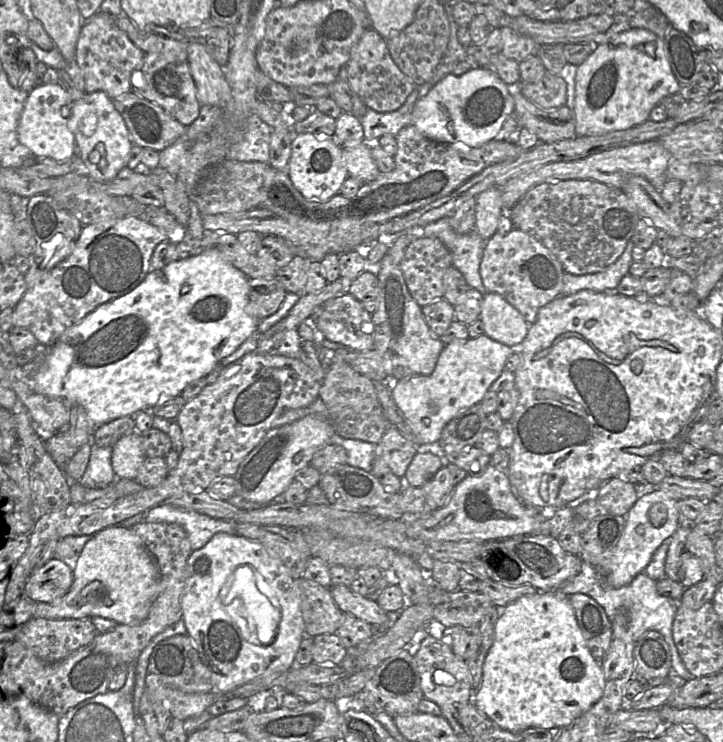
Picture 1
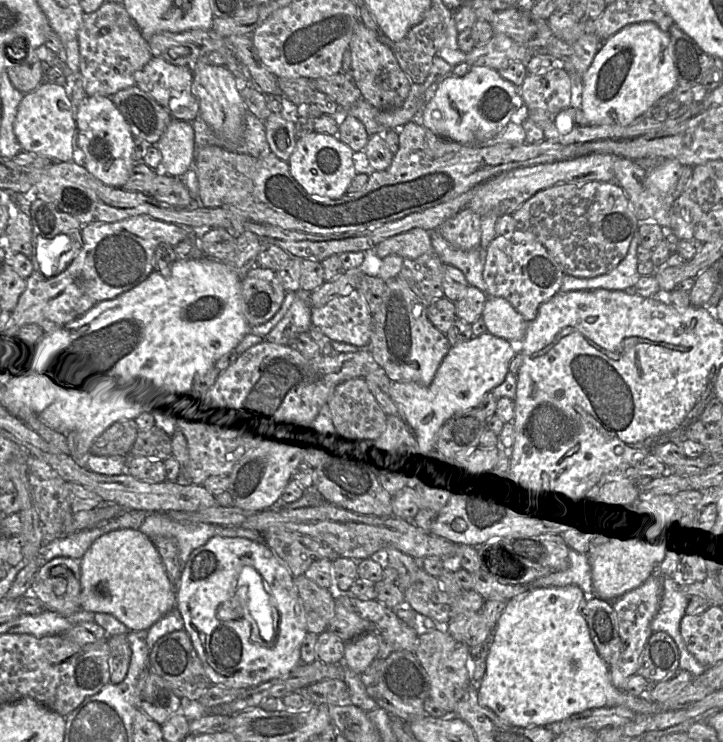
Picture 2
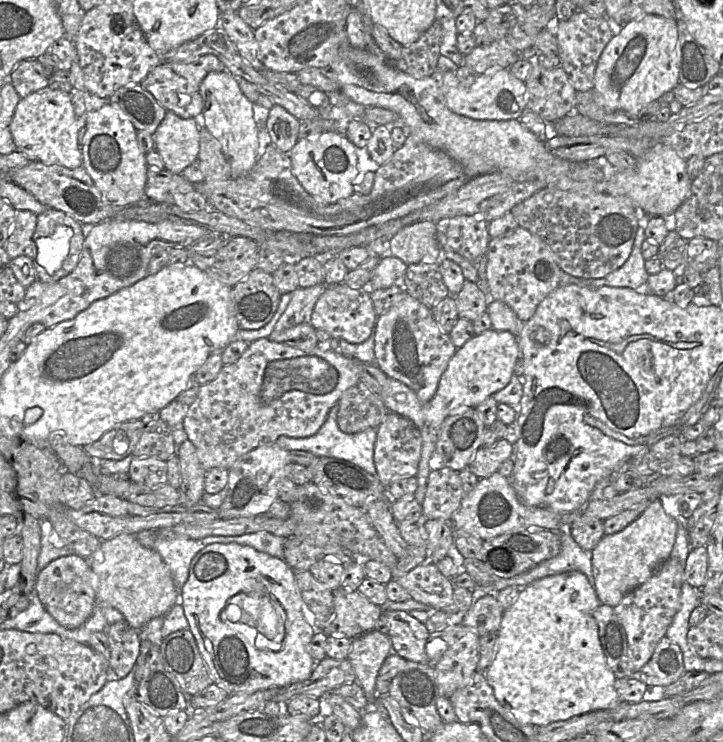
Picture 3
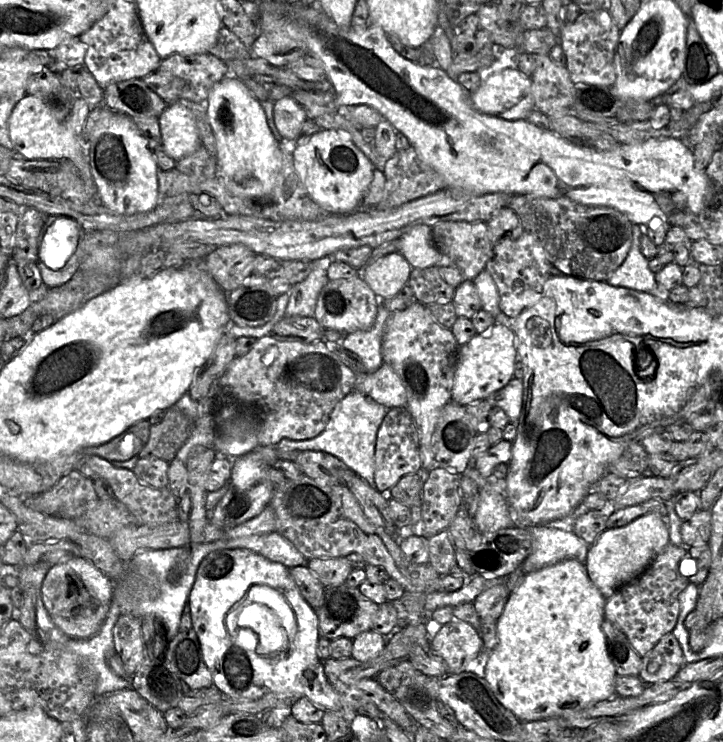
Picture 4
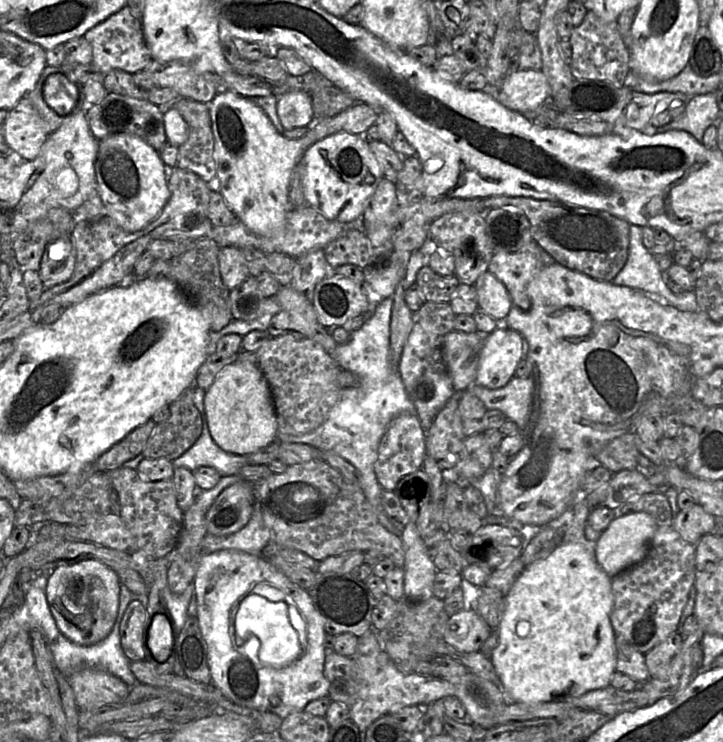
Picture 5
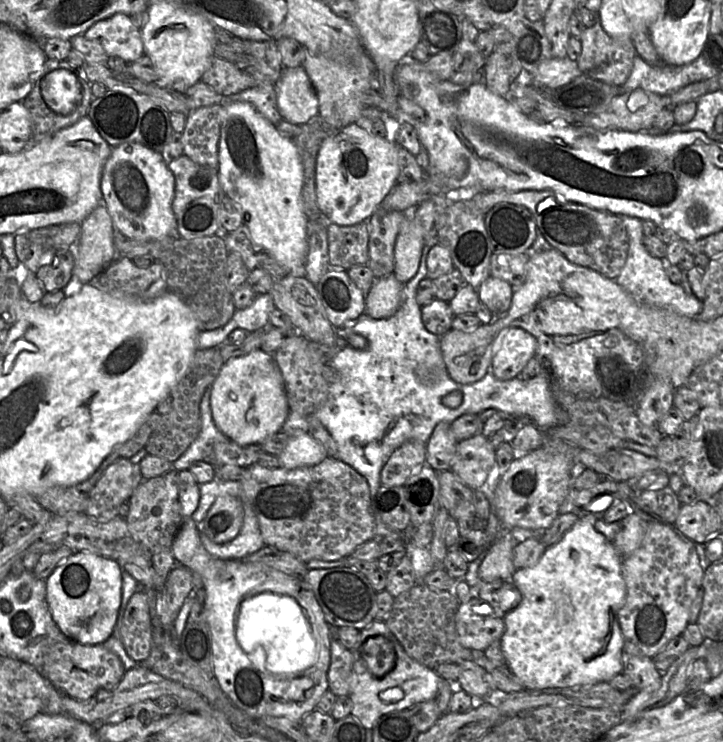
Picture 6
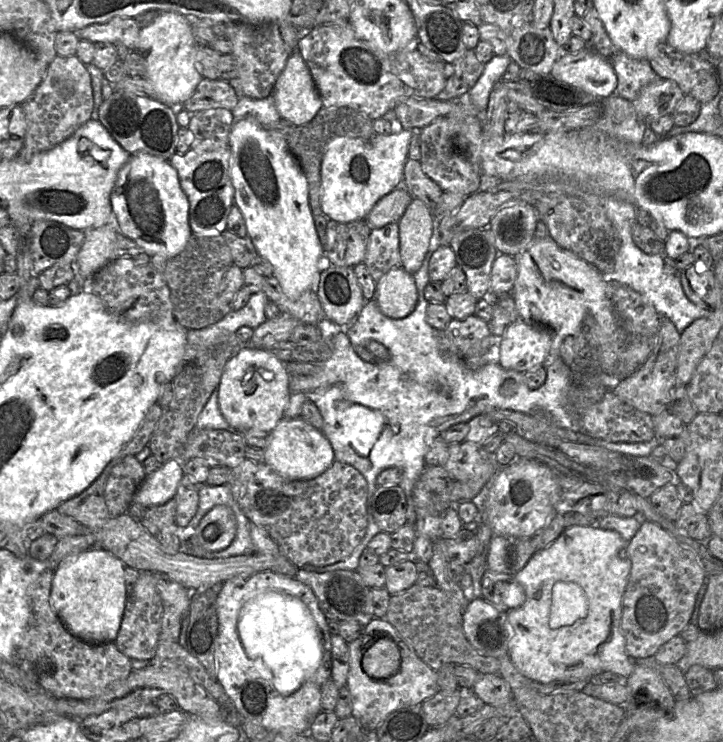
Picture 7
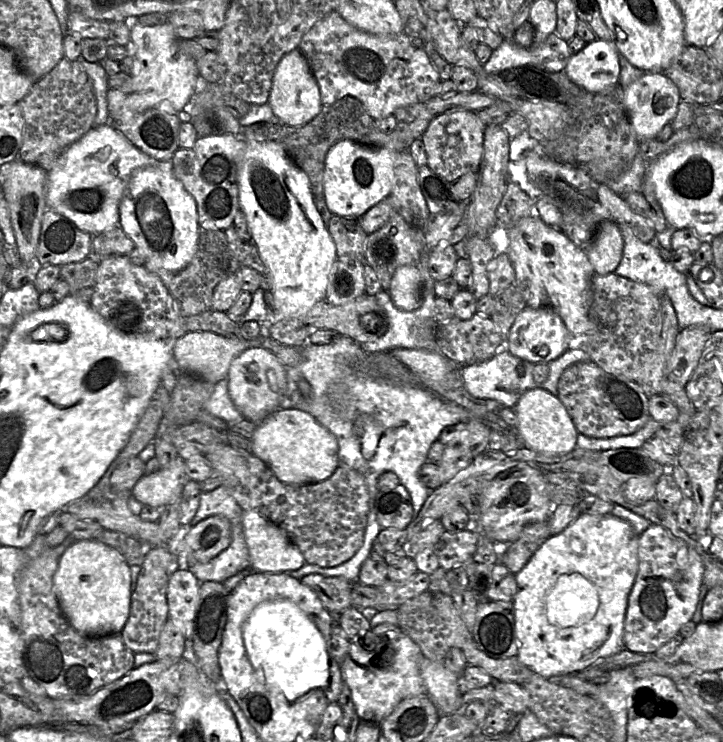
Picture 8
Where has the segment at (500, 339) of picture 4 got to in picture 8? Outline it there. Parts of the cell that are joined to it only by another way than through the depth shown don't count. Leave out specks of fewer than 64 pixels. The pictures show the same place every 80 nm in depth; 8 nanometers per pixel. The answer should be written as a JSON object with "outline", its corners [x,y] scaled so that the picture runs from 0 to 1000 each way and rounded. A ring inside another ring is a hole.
{"outline":[[[726,414],[714,427],[697,468],[723,487],[758,491],[786,470],[787,457],[788,450],[779,431],[765,416]]]}

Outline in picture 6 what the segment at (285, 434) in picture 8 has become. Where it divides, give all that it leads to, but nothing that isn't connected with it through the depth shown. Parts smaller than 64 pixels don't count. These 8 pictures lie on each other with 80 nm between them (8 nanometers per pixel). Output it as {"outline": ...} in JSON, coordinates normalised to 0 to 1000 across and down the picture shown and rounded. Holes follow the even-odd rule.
{"outline":[[[411,582],[398,589],[393,605],[383,615],[387,629],[396,632],[436,628],[452,616],[450,604],[426,582]]]}

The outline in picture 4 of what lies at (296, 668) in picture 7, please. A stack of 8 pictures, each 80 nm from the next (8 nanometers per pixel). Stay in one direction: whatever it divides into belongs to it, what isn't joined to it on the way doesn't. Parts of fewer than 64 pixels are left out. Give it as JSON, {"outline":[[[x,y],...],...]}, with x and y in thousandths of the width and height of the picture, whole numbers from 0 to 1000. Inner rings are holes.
{"outline":[[[340,809],[328,821],[328,842],[333,848],[346,848],[354,853],[357,869],[354,879],[358,883],[373,883],[397,871],[397,854],[385,830],[368,815],[347,813]]]}

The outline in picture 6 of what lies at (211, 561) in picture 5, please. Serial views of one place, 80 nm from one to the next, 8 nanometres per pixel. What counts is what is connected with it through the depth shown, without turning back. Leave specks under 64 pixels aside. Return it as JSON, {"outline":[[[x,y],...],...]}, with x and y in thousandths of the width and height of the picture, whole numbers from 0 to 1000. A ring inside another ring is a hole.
{"outline":[[[264,698],[253,701],[238,733],[238,744],[245,760],[261,765],[279,783],[279,792],[284,796],[284,825],[292,849],[296,911],[318,943],[329,954],[351,968],[383,965],[415,973],[425,961],[436,957],[441,942],[455,927],[454,903],[458,892],[458,864],[447,822],[427,788],[420,782],[402,778],[361,759],[343,757],[335,753],[306,753],[292,748],[277,729],[275,708],[271,708]],[[361,798],[376,798],[391,803],[401,803],[414,813],[437,864],[438,889],[434,896],[411,907],[376,908],[358,903],[336,877],[326,861],[326,837],[332,814],[339,807]]]}

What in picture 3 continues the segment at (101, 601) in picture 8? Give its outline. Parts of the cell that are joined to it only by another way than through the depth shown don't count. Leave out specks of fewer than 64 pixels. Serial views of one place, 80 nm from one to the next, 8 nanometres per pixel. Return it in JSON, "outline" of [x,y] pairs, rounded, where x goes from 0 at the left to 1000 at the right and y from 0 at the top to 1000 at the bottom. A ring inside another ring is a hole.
{"outline":[[[105,748],[72,756],[53,772],[48,795],[65,825],[86,844],[102,848],[113,844],[127,829],[134,814],[137,791],[134,775],[119,752]]]}

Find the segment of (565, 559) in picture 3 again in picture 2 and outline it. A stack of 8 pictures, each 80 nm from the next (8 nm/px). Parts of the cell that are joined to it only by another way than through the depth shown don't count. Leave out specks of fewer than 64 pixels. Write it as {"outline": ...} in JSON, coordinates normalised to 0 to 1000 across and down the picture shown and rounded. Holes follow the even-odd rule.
{"outline":[[[787,739],[787,763],[776,770],[759,772],[732,784],[715,788],[733,788],[741,791],[779,791],[784,788],[799,790],[809,802],[823,802],[819,790],[817,761],[815,745],[806,741]]]}

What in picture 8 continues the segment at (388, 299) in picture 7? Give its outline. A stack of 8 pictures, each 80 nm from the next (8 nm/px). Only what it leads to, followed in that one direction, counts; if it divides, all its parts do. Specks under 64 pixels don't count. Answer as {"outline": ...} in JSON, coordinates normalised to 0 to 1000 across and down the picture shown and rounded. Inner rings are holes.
{"outline":[[[555,358],[544,369],[535,391],[546,414],[571,419],[581,411],[582,375],[574,358]]]}

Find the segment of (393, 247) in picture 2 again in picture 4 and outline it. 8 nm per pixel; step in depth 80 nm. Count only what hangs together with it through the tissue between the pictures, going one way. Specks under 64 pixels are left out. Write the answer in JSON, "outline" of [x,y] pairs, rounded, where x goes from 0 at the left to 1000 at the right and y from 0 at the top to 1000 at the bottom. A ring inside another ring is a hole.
{"outline":[[[581,302],[557,315],[552,322],[550,340],[570,361],[600,358],[611,345],[598,319],[598,307]]]}

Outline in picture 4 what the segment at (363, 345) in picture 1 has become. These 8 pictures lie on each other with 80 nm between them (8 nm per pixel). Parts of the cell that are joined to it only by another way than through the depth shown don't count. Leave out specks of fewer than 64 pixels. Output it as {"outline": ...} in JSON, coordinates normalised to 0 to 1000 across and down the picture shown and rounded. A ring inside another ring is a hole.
{"outline":[[[499,372],[485,376],[455,377],[444,389],[434,419],[434,430],[448,442],[481,450],[509,445],[520,431],[523,400]]]}

